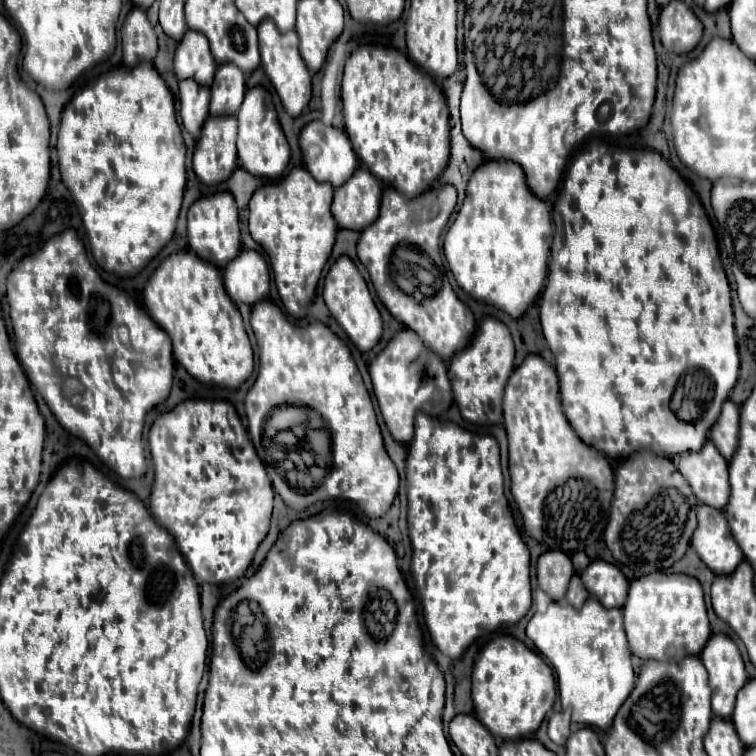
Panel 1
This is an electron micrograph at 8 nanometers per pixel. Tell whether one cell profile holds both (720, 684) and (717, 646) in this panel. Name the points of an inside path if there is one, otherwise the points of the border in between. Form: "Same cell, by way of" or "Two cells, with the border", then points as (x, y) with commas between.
Same cell, by way of (720, 665)

